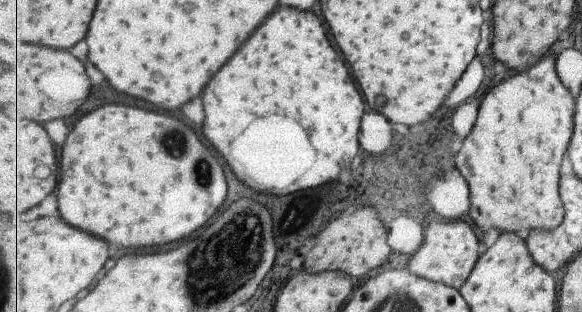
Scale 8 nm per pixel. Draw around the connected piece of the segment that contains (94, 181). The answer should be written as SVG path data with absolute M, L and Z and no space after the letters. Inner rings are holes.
M102 106L76 124L63 146L62 180L54 196L60 218L126 250L154 248L188 238L210 222L228 198L224 168L198 134L176 116L130 106Z

